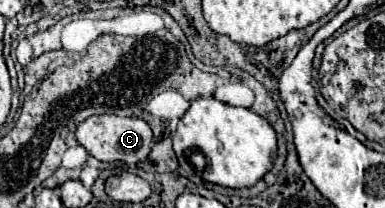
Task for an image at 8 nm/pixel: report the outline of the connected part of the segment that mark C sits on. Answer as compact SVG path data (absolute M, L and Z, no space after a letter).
M102 114L102 116L90 116L84 120L76 130L76 140L82 144L94 158L100 162L126 162L126 164L138 164L142 162L154 144L150 126L136 116L122 118L116 114Z

